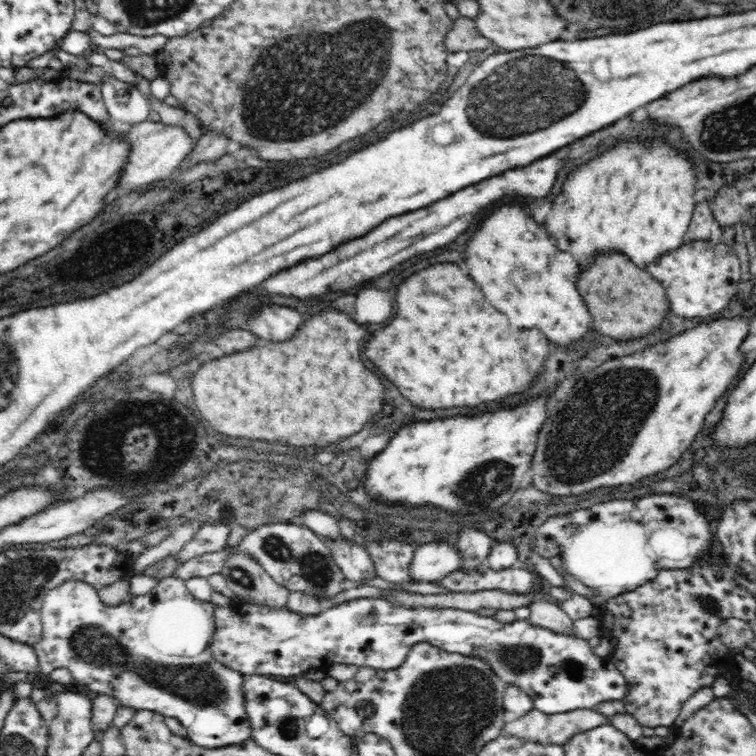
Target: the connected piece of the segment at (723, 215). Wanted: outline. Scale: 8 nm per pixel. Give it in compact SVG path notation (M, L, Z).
M724 186L722 192L718 192L710 202L712 215L722 228L734 226L747 217L748 206L743 205L739 199L739 190Z

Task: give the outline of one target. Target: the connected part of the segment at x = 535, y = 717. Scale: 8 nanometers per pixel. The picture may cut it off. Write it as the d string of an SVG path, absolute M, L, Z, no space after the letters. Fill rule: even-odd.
M533 708L518 720L506 722L503 734L540 744L563 746L575 735L606 726L610 722L611 716L605 716L596 709L576 709L560 714L546 714Z

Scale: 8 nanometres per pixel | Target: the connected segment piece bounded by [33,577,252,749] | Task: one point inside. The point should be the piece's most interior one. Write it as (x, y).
(152, 652)

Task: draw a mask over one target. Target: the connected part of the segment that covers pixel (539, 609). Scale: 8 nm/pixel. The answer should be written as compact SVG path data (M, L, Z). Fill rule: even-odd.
M534 602L528 607L530 609L528 619L534 625L546 627L560 634L572 635L574 621L560 606L550 602Z

